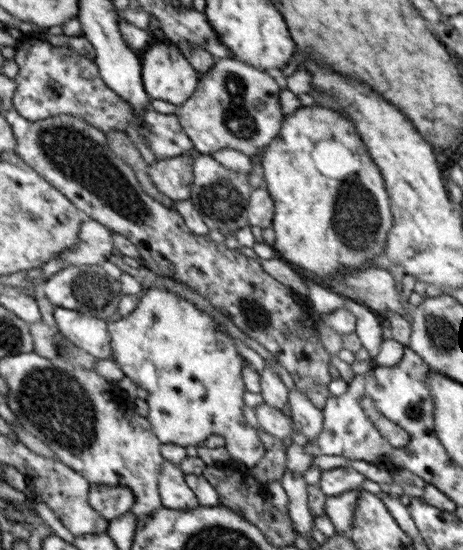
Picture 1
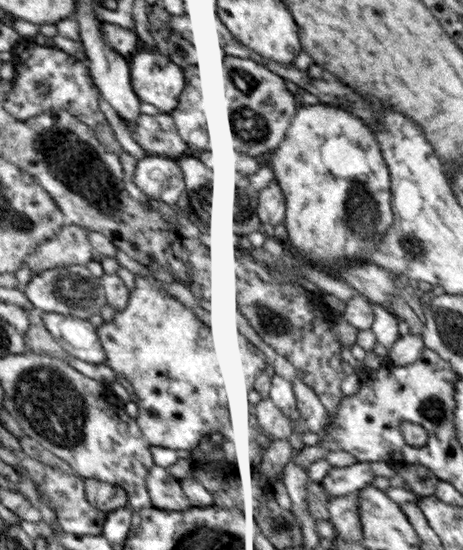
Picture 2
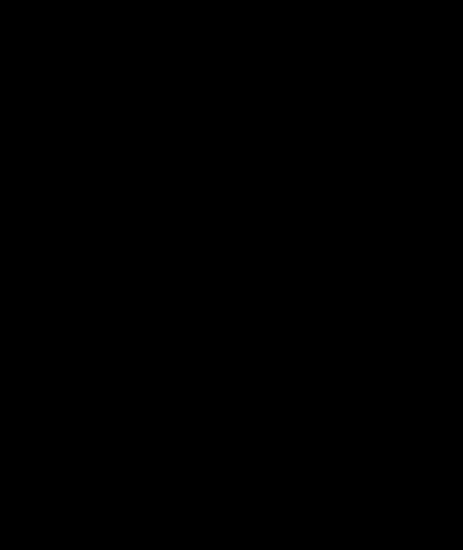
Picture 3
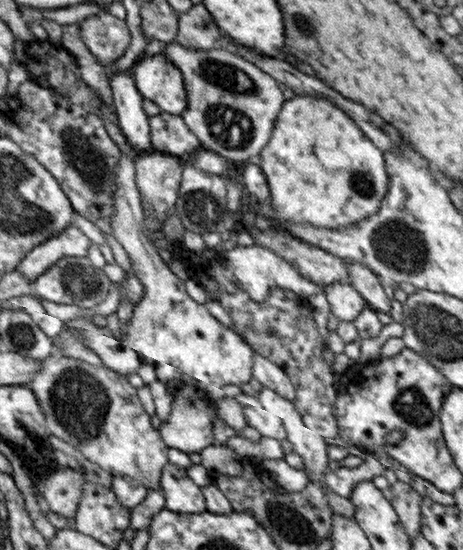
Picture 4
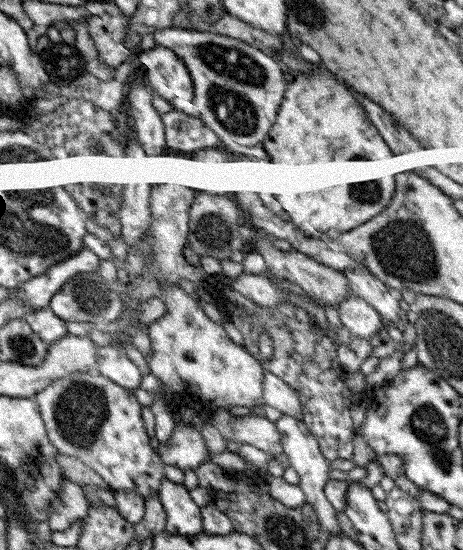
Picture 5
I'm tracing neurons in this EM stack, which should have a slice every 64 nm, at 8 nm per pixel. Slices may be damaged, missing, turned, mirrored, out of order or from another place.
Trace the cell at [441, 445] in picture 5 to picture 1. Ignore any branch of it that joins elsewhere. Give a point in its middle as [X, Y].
[400, 392]

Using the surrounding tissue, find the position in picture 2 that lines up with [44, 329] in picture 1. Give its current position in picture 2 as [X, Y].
[28, 331]

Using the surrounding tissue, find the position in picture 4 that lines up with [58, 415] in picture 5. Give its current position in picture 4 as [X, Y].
[60, 403]

